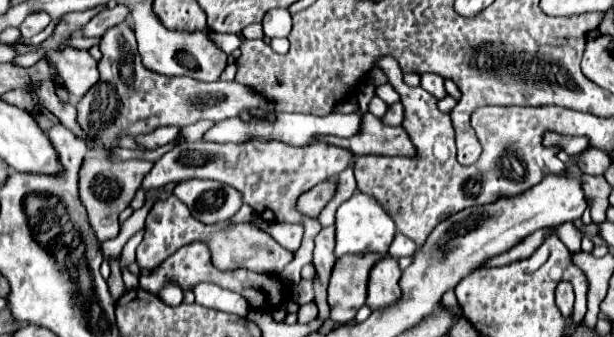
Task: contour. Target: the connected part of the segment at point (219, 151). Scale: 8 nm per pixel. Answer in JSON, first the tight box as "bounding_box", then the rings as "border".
{"bounding_box":[143,141,355,237],"border":[[[209,141],[181,143],[165,153],[143,181],[143,189],[165,187],[169,183],[181,183],[187,179],[213,179],[223,185],[235,187],[243,195],[243,203],[249,205],[261,219],[273,223],[301,223],[305,237],[315,237],[321,231],[321,223],[297,211],[297,199],[301,193],[313,189],[331,177],[337,177],[347,167],[355,165],[355,155],[317,141],[307,147],[289,147],[281,141],[249,141],[245,145],[219,145]]]}

